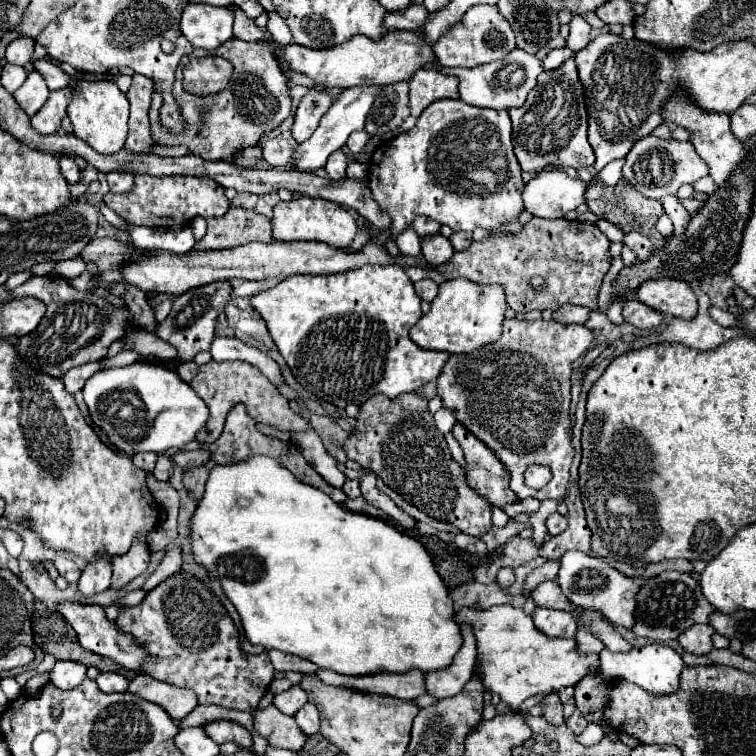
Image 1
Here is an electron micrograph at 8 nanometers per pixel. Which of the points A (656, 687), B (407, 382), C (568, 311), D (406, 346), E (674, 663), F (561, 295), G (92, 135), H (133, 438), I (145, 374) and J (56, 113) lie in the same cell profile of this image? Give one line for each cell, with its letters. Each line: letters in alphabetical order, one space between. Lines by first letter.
A E
B D
C
F
G
H I
J

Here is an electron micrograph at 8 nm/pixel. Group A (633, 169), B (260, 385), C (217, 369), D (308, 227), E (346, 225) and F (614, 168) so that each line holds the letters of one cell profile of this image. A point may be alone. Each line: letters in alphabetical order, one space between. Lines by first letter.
A
B C
D E
F

